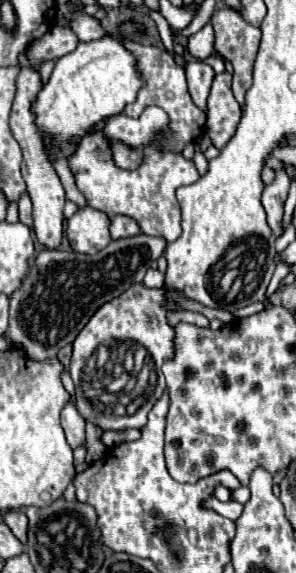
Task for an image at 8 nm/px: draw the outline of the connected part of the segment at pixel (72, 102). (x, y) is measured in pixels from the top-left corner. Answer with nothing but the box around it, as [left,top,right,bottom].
[34,36,142,154]

